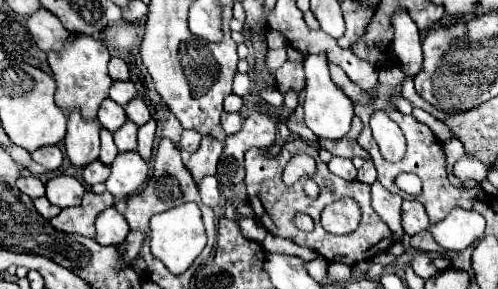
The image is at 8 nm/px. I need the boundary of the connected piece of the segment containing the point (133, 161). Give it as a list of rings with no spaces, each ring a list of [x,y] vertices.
[[[119,153],[111,165],[111,177],[107,179],[107,191],[113,197],[133,195],[149,175],[149,167],[139,153]]]

